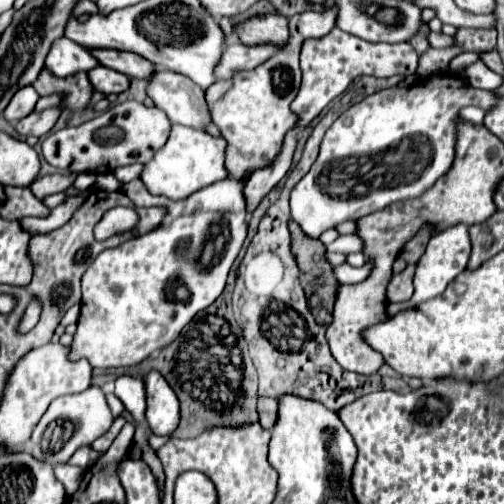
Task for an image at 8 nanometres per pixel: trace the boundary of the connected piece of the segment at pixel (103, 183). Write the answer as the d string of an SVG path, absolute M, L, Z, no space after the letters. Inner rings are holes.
M96 175L96 187L106 189L106 191L116 191L122 187L122 183L114 175Z

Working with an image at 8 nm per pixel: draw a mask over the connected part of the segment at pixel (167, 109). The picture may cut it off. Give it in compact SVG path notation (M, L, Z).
M154 71L154 75L148 79L146 95L168 115L172 123L204 129L212 121L204 91L184 75L172 71Z

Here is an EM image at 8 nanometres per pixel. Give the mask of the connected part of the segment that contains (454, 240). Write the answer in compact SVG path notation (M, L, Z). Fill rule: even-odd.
M466 225L446 227L446 231L436 233L428 241L424 255L416 263L416 271L414 271L414 295L412 295L412 299L408 303L404 303L404 305L388 305L388 311L396 313L400 309L414 307L414 305L418 305L422 301L428 301L428 299L440 295L446 289L446 285L452 283L454 277L466 269L468 257L470 257L470 237L468 237L468 227Z

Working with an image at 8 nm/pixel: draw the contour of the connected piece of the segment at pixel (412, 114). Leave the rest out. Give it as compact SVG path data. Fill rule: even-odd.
M432 75L430 79L416 81L412 87L382 89L360 103L346 109L326 131L320 143L320 155L310 171L294 185L290 193L290 215L302 227L302 231L314 239L330 227L342 221L356 221L374 211L388 207L390 203L420 197L430 189L452 165L456 145L456 117L460 107L476 105L490 111L498 97L490 91L474 89L460 77Z

